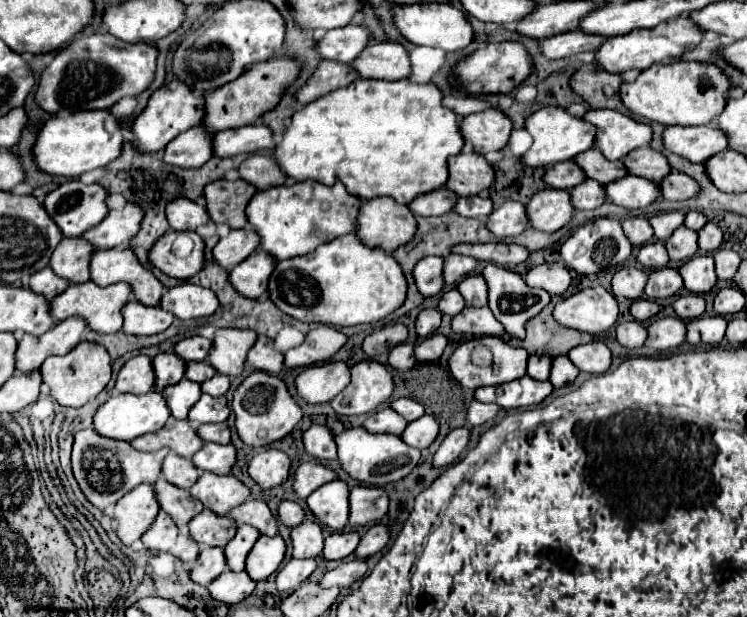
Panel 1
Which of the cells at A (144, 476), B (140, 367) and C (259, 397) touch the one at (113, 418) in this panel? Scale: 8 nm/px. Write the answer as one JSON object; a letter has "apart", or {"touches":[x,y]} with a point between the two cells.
{"A":{"touches":[109,437]},"B":{"touches":[133,393]},"C":"apart"}

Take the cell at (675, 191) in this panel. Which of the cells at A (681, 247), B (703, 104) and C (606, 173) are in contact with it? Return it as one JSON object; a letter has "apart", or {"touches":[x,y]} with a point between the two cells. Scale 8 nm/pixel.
{"A":"apart","B":"apart","C":"apart"}

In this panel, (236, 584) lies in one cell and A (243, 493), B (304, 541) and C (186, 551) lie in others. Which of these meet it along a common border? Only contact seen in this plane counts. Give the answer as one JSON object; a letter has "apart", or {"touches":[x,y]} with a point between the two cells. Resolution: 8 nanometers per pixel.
{"A":"apart","B":"apart","C":"apart"}

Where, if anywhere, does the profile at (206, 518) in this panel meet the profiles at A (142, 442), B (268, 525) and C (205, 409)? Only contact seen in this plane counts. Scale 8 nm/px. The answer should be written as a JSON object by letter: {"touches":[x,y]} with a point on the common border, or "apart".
{"A":"apart","B":{"touches":[233,519]},"C":"apart"}

